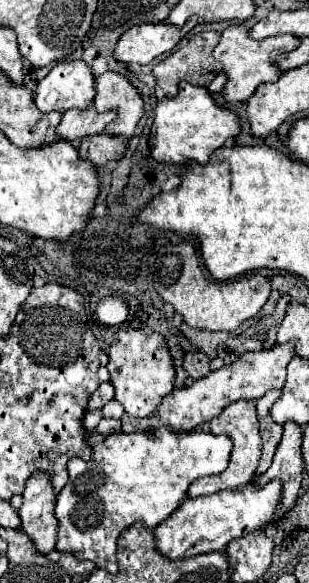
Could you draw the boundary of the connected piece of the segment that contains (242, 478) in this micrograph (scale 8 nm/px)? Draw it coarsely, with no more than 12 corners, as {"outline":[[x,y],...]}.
{"outline":[[229,403],[211,433],[233,439],[229,467],[197,479],[189,497],[253,481],[261,435],[255,403]]}

